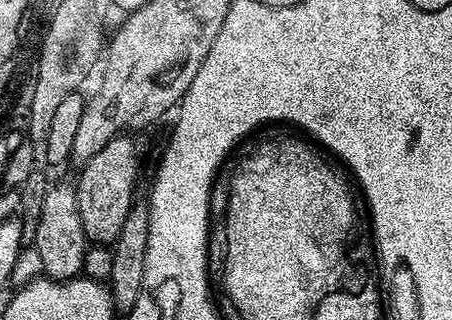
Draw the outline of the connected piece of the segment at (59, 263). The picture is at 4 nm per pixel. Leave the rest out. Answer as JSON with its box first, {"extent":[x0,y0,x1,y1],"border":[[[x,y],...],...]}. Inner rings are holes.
{"extent":[34,182,88,282],"border":[[[53,182],[38,204],[38,210],[40,212],[36,215],[34,245],[42,265],[43,271],[41,272],[47,278],[60,282],[77,278],[83,272],[88,240],[82,229],[82,217],[78,213],[78,197],[75,186],[71,182]]]}

